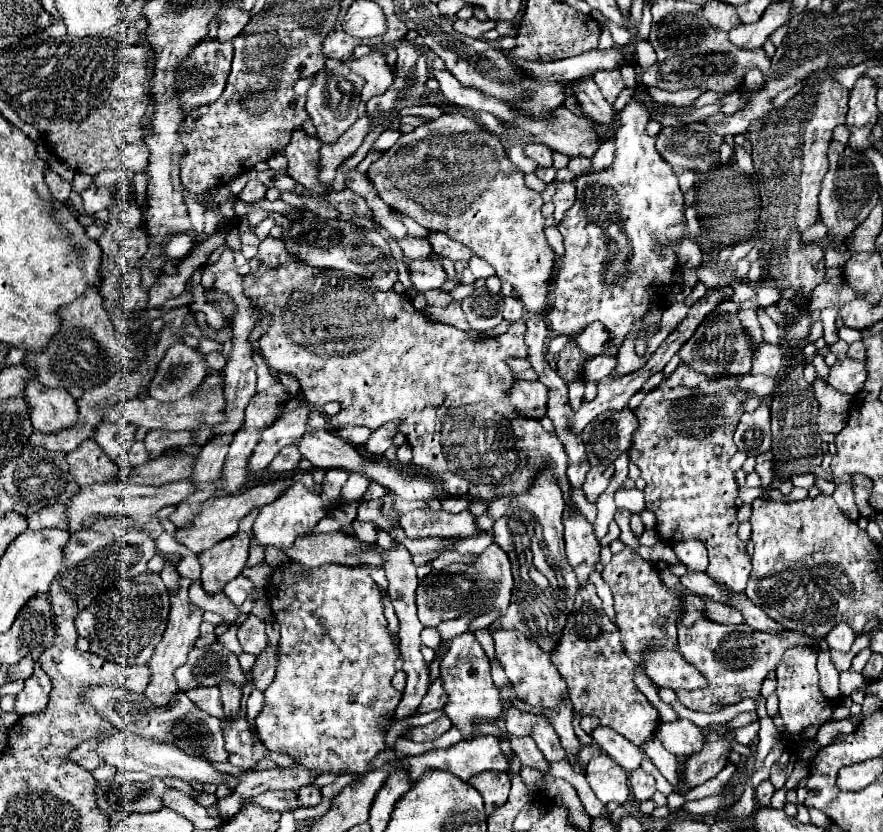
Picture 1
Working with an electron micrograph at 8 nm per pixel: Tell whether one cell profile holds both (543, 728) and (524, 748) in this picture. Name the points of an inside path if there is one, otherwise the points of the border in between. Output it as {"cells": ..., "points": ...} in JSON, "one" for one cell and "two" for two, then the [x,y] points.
{"cells":"two","points":[[531,736],[532,739],[536,742],[536,745],[539,747],[539,750],[542,752],[542,755],[544,755],[544,757],[549,762]]}

